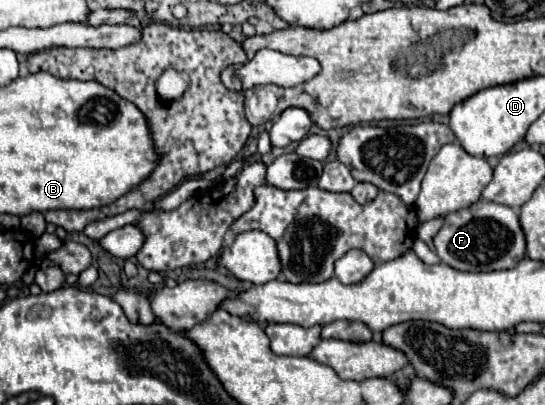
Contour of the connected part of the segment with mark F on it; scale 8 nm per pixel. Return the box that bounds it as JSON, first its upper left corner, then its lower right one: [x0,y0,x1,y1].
[434,200,526,272]

